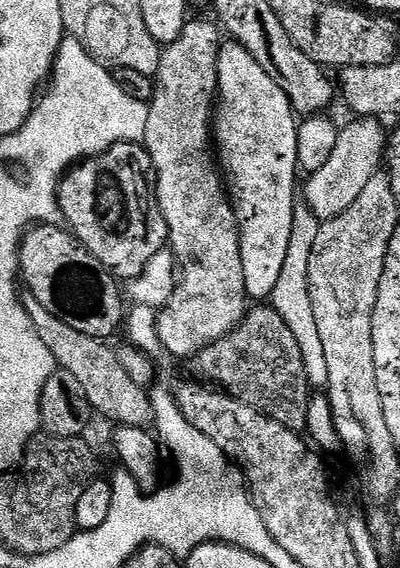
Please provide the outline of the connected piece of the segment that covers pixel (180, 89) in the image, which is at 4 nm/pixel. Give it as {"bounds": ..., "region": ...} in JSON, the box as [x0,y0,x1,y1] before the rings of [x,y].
{"bounds":[143,20,247,359],"region":[[[186,20],[183,31],[172,43],[162,48],[159,71],[153,83],[153,99],[148,102],[147,131],[143,142],[153,161],[157,202],[167,223],[167,245],[176,269],[173,293],[157,314],[158,335],[164,352],[169,357],[171,355],[186,359],[226,337],[240,325],[247,312],[243,260],[240,254],[240,228],[237,225],[236,212],[223,184],[218,162],[212,152],[209,154],[205,150],[211,145],[211,114],[215,109],[217,68],[223,44],[222,30],[210,21]]]}

